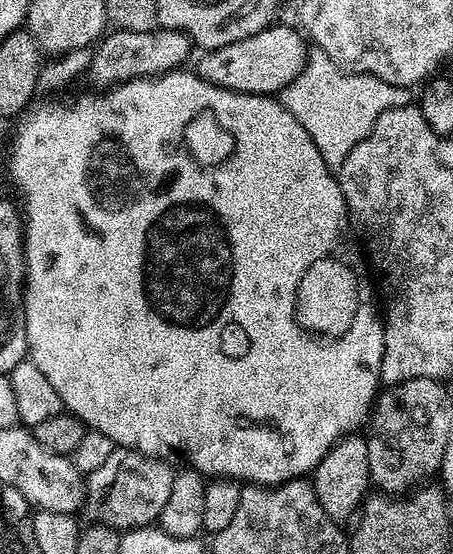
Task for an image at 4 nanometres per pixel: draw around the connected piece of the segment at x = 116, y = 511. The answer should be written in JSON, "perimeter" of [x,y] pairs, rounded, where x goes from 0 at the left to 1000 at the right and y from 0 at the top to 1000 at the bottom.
{"perimeter":[[[252,807],[245,827],[219,841],[219,848],[194,854],[192,859],[192,924],[196,939],[216,946],[232,946],[238,953],[283,957],[289,953],[327,953],[344,948],[360,928],[360,912],[377,894],[384,839],[344,823],[327,823],[287,809]]]}

